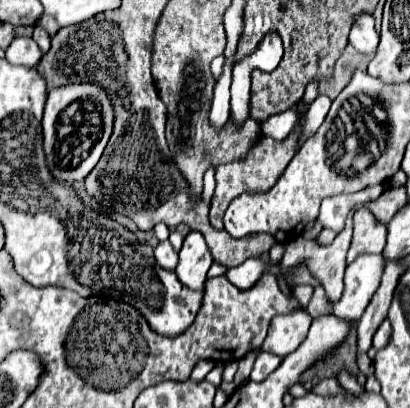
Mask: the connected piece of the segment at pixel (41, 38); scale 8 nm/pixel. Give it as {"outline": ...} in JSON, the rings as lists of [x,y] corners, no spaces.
{"outline":[[[35,26],[35,28],[33,28],[33,40],[39,44],[39,48],[41,48],[41,52],[43,52],[43,54],[49,50],[51,36],[49,36],[43,28],[39,28],[39,26]]]}

